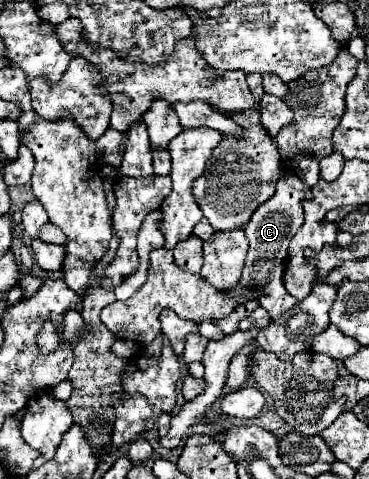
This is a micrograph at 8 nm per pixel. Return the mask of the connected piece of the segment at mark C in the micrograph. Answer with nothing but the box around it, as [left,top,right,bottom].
[241,173,309,321]

